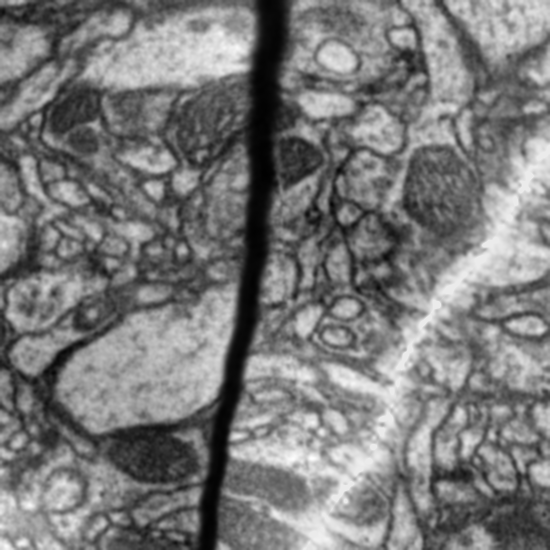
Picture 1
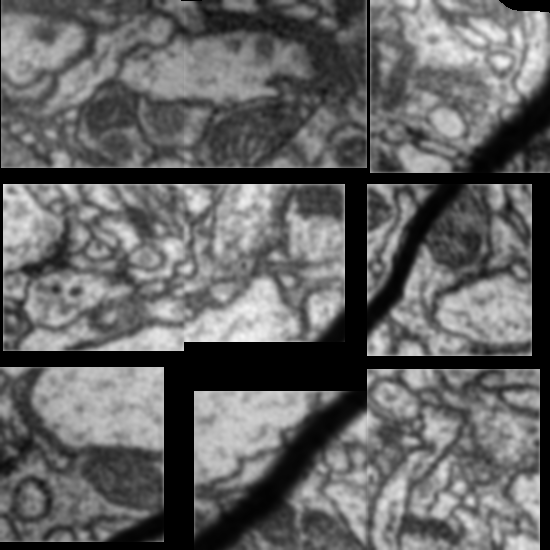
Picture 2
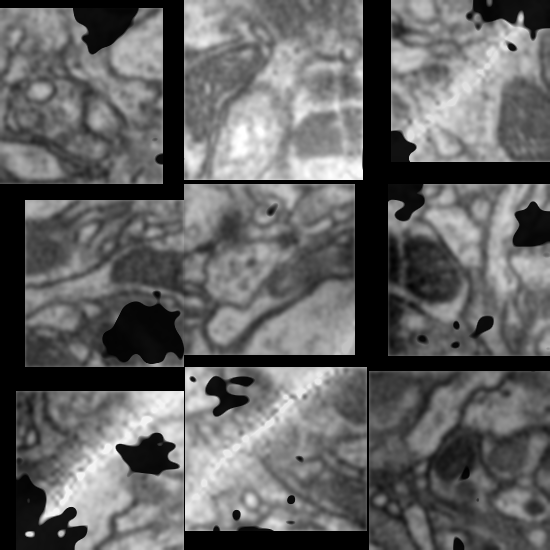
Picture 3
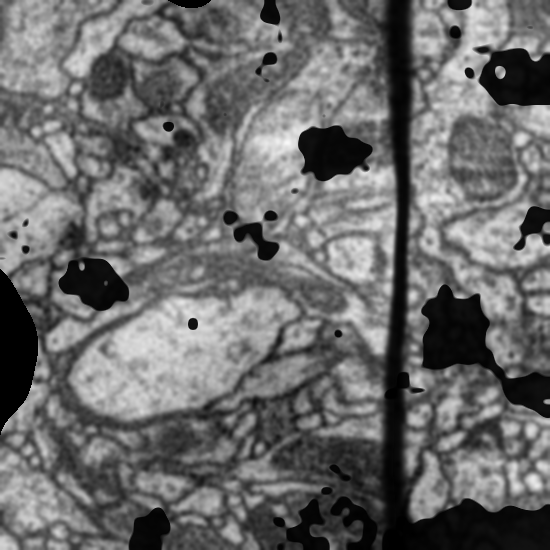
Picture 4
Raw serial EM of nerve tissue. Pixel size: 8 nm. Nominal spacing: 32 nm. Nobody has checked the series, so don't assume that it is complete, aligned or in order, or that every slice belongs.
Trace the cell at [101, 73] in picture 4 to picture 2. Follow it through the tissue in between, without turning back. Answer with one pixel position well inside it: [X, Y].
[108, 128]

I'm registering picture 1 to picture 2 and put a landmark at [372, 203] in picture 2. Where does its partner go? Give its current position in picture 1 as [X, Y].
[300, 151]

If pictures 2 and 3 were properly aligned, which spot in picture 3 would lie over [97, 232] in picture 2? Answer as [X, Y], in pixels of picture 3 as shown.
[259, 198]

